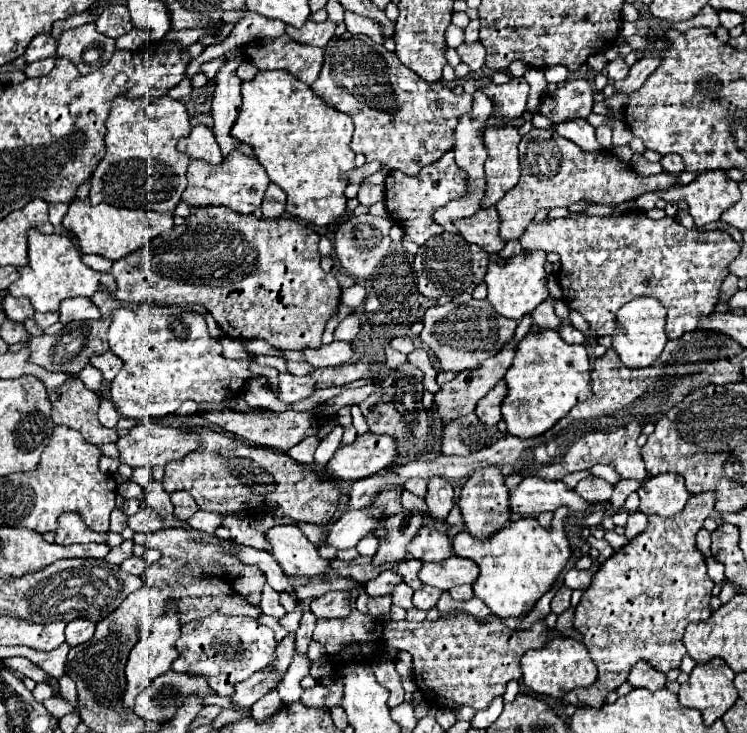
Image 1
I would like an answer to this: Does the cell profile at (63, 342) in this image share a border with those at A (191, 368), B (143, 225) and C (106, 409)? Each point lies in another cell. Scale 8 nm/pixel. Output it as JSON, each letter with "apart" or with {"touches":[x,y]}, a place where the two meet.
{"A":{"touches":[108,327]},"B":"apart","C":"apart"}

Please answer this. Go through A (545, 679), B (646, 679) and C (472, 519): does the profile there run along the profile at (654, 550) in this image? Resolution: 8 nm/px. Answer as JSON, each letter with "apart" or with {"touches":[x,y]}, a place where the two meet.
{"A":{"touches":[596,669]},"B":{"touches":[647,664]},"C":"apart"}

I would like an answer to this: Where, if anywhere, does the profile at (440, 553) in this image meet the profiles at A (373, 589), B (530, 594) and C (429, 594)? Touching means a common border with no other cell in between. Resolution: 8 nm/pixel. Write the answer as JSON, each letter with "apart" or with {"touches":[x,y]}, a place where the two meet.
{"A":"apart","B":{"touches":[451,547]},"C":"apart"}

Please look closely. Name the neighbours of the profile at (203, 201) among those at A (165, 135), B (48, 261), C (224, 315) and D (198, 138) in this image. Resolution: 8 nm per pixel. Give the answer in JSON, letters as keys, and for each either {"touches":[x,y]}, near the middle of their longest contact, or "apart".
{"A":{"touches":[186,179]},"B":"apart","C":{"touches":[224,207]},"D":{"touches":[207,161]}}

